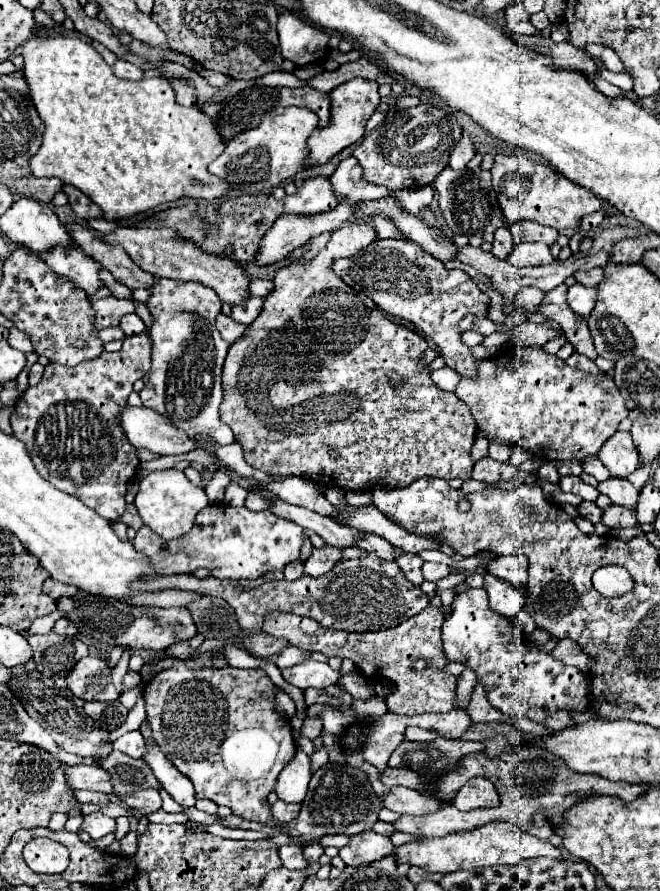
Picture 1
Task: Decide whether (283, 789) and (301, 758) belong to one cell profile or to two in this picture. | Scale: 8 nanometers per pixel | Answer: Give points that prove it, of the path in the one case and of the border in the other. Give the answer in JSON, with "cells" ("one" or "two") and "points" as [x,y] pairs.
{"cells":"one","points":[[298,776]]}

